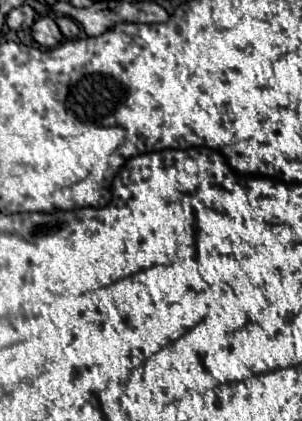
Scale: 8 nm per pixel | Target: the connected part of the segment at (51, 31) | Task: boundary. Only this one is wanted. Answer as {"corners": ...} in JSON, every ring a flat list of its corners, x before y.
{"corners":[[43,16,43,18,35,20,33,30,31,30,31,36,41,46,47,46,47,48,53,48,53,46,57,46,63,40,61,30,59,30,59,26,55,24,55,20,51,16]]}

